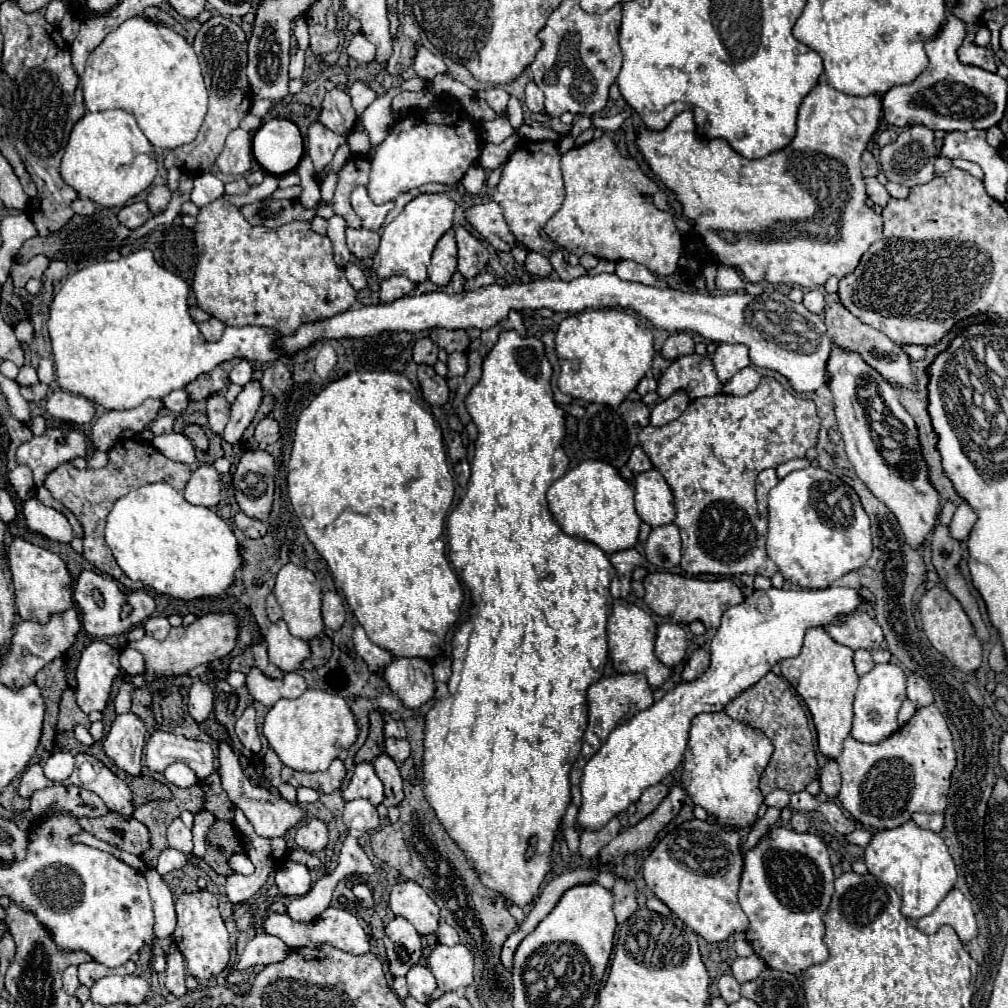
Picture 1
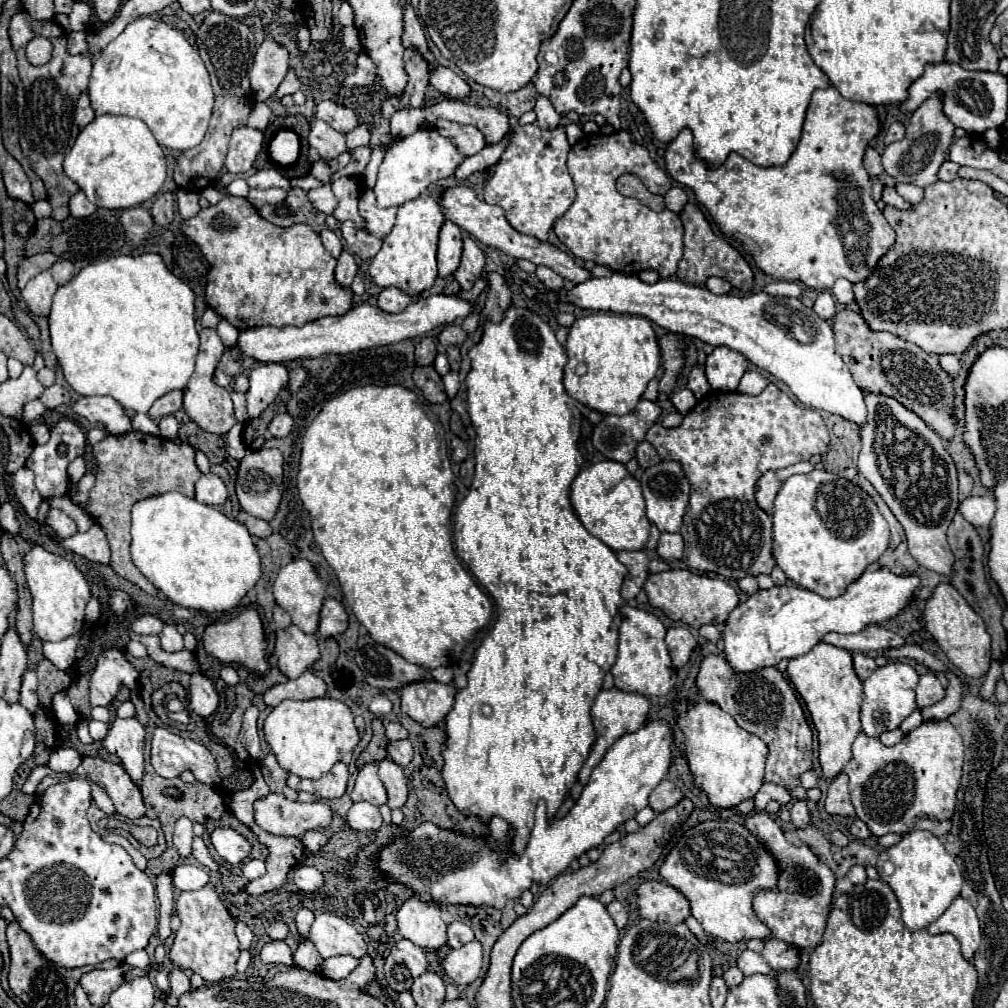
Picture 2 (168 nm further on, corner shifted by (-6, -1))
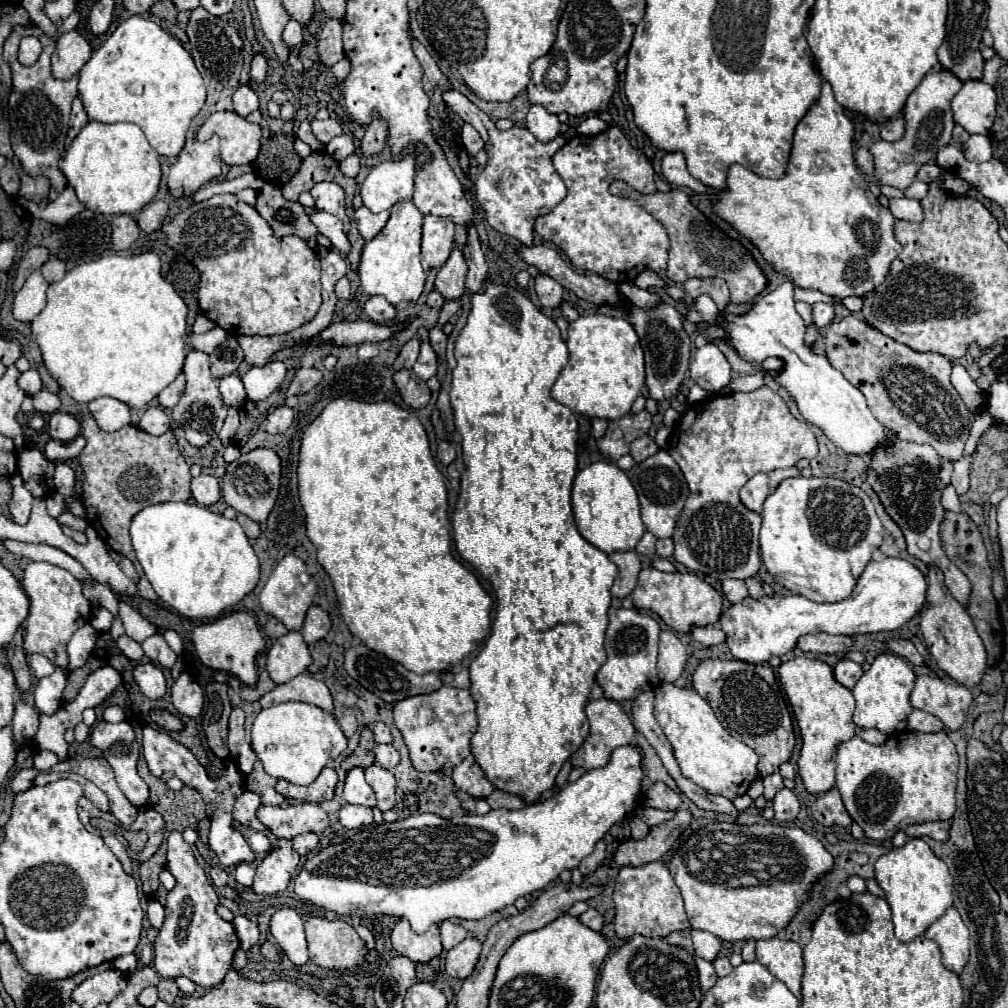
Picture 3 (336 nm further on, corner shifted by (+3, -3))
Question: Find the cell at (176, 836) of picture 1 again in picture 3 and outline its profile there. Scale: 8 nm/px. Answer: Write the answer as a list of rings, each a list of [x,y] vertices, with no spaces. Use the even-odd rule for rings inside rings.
[[[172,831],[168,837],[168,865],[166,865],[166,869],[176,877],[178,885],[166,897],[166,919],[164,919],[164,925],[162,925],[162,929],[156,937],[156,943],[154,943],[154,969],[164,979],[184,975],[200,987],[216,987],[218,983],[222,983],[224,975],[232,967],[232,957],[234,957],[236,949],[240,947],[238,937],[234,933],[234,927],[232,927],[232,923],[224,921],[216,913],[216,905],[220,903],[216,889],[210,883],[210,879],[206,877],[204,869],[196,863],[192,847],[182,839],[182,833],[178,833],[178,831]]]

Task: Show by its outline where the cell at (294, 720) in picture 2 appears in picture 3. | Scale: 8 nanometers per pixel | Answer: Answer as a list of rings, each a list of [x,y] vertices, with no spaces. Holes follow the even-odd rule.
[[[278,703],[262,709],[252,727],[252,749],[264,763],[268,775],[294,785],[310,785],[330,759],[336,759],[348,745],[336,717],[310,703]]]

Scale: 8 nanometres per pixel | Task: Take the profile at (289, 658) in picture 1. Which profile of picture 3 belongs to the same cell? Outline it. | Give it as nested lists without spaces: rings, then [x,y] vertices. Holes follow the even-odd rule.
[[[288,631],[284,637],[278,637],[266,655],[266,669],[276,685],[304,673],[310,663],[308,645],[298,631]]]

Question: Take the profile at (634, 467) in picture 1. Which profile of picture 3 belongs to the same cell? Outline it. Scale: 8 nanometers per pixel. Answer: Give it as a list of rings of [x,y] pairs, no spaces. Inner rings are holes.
[[[648,435],[638,437],[638,439],[632,441],[632,445],[630,445],[630,455],[632,455],[632,459],[634,459],[636,463],[652,457],[656,451],[658,451],[658,445],[656,445],[654,439],[648,437]]]

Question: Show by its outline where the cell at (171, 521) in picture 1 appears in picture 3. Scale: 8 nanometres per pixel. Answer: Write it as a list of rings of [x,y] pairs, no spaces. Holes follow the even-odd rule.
[[[186,501],[186,503],[156,503],[144,507],[140,513],[132,517],[130,537],[136,551],[136,557],[144,569],[146,579],[150,581],[156,595],[176,609],[180,615],[190,619],[216,619],[224,609],[242,601],[248,595],[258,579],[260,579],[260,563],[258,557],[248,543],[240,523],[236,519],[226,519],[224,515],[216,515],[210,509]]]

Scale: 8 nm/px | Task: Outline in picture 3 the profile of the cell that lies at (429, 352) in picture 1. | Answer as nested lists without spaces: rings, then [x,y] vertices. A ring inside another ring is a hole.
[[[414,337],[414,339],[410,339],[410,341],[402,347],[400,355],[398,355],[396,361],[394,361],[394,369],[396,369],[396,371],[398,371],[398,369],[412,369],[412,365],[414,365],[416,359],[418,359],[418,353],[420,353],[420,341]]]

